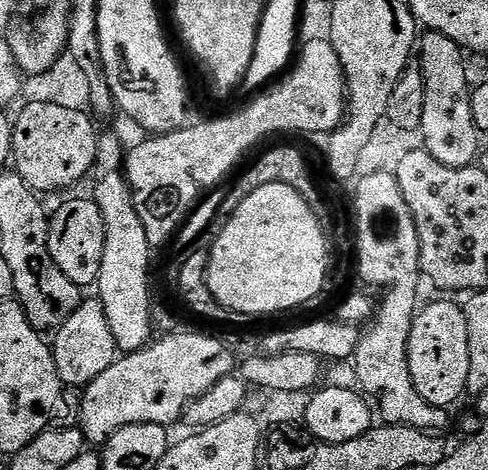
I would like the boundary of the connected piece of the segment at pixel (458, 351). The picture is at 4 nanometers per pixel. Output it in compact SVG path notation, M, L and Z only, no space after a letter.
M441 298L420 309L413 317L409 335L409 369L415 390L428 404L448 409L467 392L467 374L471 370L471 346L467 338L467 318L464 307Z

